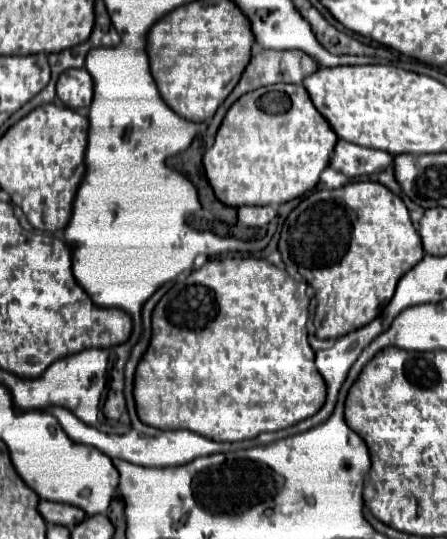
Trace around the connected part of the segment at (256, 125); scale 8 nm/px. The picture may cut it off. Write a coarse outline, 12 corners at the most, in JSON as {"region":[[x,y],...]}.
{"region":[[301,84],[243,94],[203,156],[225,206],[311,192],[337,142]]}

